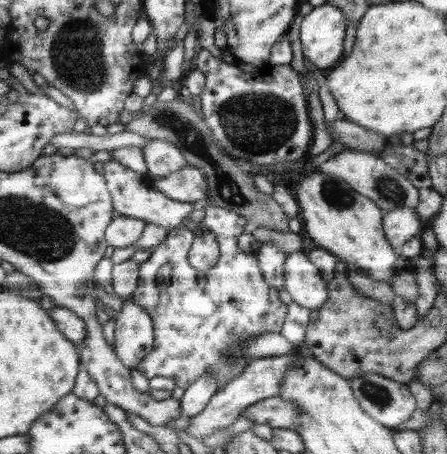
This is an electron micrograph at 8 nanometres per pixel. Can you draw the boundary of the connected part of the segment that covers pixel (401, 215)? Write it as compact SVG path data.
M416 207L397 208L384 214L382 218L385 239L398 252L403 244L423 231L424 224Z

